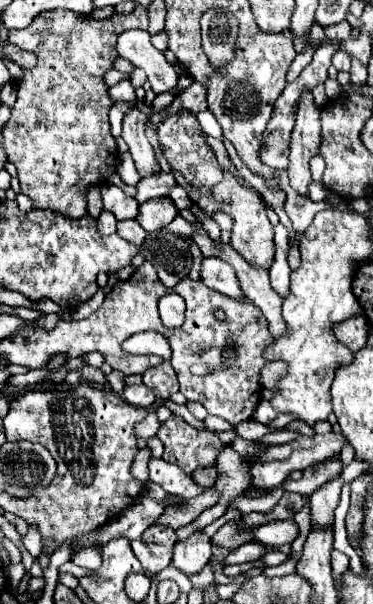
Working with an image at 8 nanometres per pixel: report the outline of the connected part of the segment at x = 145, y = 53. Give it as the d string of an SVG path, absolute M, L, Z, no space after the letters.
M122 32L118 36L116 50L122 58L130 60L136 68L142 68L146 72L150 86L176 86L178 74L174 66L168 64L164 54L150 44L148 32Z

